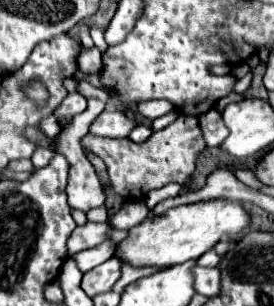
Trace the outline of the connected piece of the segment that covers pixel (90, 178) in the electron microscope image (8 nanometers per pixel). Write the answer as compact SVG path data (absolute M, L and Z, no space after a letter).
M88 99L88 107L84 113L76 115L72 119L72 129L68 129L68 133L64 133L64 137L56 137L56 149L60 149L60 153L68 153L68 161L72 161L70 165L70 175L68 175L68 187L66 187L66 193L68 193L68 203L72 209L80 209L84 213L88 213L90 209L94 207L102 207L104 201L106 201L106 195L102 191L102 185L98 181L98 175L92 167L92 163L86 159L84 151L82 151L82 145L80 145L80 139L84 135L88 135L88 127L90 123L100 115L100 101L98 99Z

